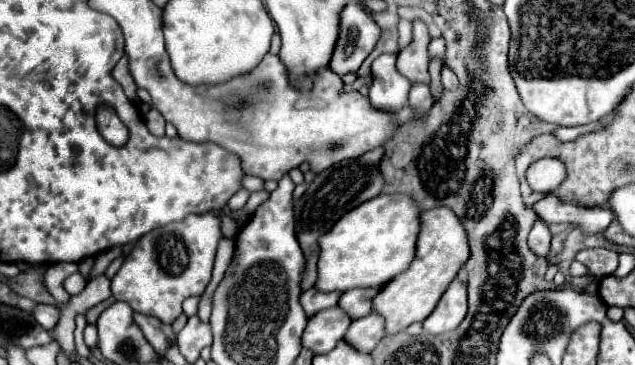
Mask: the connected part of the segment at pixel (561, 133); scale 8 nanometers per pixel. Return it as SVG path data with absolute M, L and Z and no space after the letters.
M596 122L595 124L591 123L578 127L570 127L570 128L558 127L553 132L553 134L557 139L559 139L559 141L567 142L567 141L575 140L578 136L584 133L592 132L599 128L602 128L603 126L604 125L601 122Z

